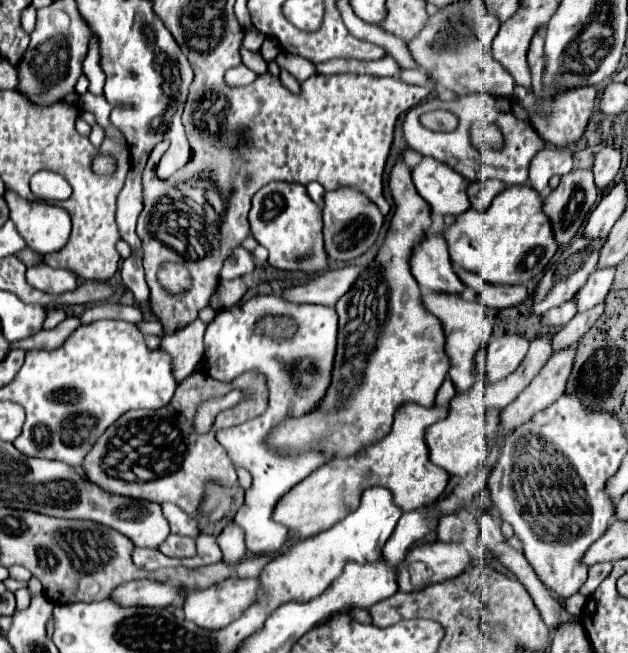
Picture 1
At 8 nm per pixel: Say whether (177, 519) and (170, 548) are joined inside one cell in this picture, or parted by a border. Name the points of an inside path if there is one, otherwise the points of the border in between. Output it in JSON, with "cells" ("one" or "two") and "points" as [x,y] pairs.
{"cells":"two","points":[[171,534],[177,534],[178,536],[190,536],[191,538],[196,539]]}

